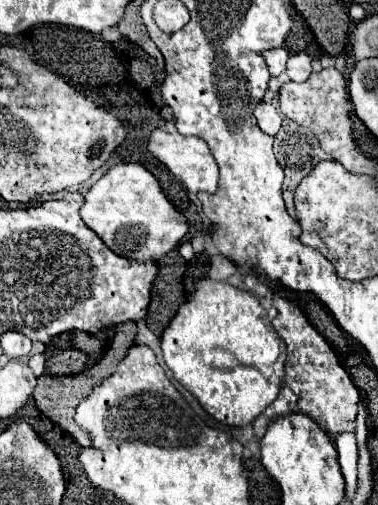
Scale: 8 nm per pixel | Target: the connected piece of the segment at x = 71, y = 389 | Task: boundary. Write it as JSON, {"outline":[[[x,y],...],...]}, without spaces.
{"outline":[[[124,322],[124,324],[116,326],[116,336],[114,336],[114,340],[112,340],[112,346],[110,346],[110,348],[106,350],[106,354],[104,354],[94,366],[90,366],[88,370],[84,370],[84,372],[80,372],[80,374],[76,374],[76,376],[50,376],[50,374],[42,374],[42,376],[38,378],[38,386],[36,386],[36,390],[34,390],[36,408],[38,408],[46,418],[50,418],[54,424],[58,424],[62,430],[66,430],[80,446],[88,446],[88,436],[86,436],[86,432],[82,432],[82,430],[74,424],[74,420],[72,420],[74,410],[76,410],[76,406],[94,390],[94,386],[98,386],[106,376],[110,376],[110,374],[116,370],[118,362],[128,354],[128,348],[134,344],[134,338],[136,338],[136,324],[134,324],[134,322]]]}

